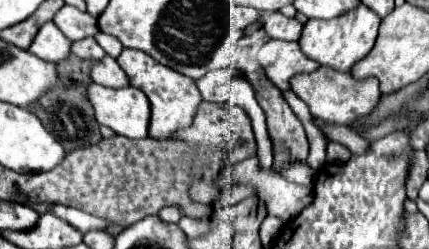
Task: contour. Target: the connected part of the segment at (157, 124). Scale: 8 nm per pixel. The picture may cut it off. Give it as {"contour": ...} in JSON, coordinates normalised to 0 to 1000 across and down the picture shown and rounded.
{"contour":[[[289,193],[270,241],[284,265],[284,281],[303,305],[303,337],[312,353],[326,353],[354,418],[345,546],[359,554],[359,562],[410,562],[415,522],[438,514],[448,498],[448,482],[457,466],[457,442],[471,410],[471,378],[466,378],[457,329],[438,305],[424,305],[424,297],[406,289],[401,273],[387,273],[387,265],[368,257],[354,225],[331,217],[312,193]]]}

